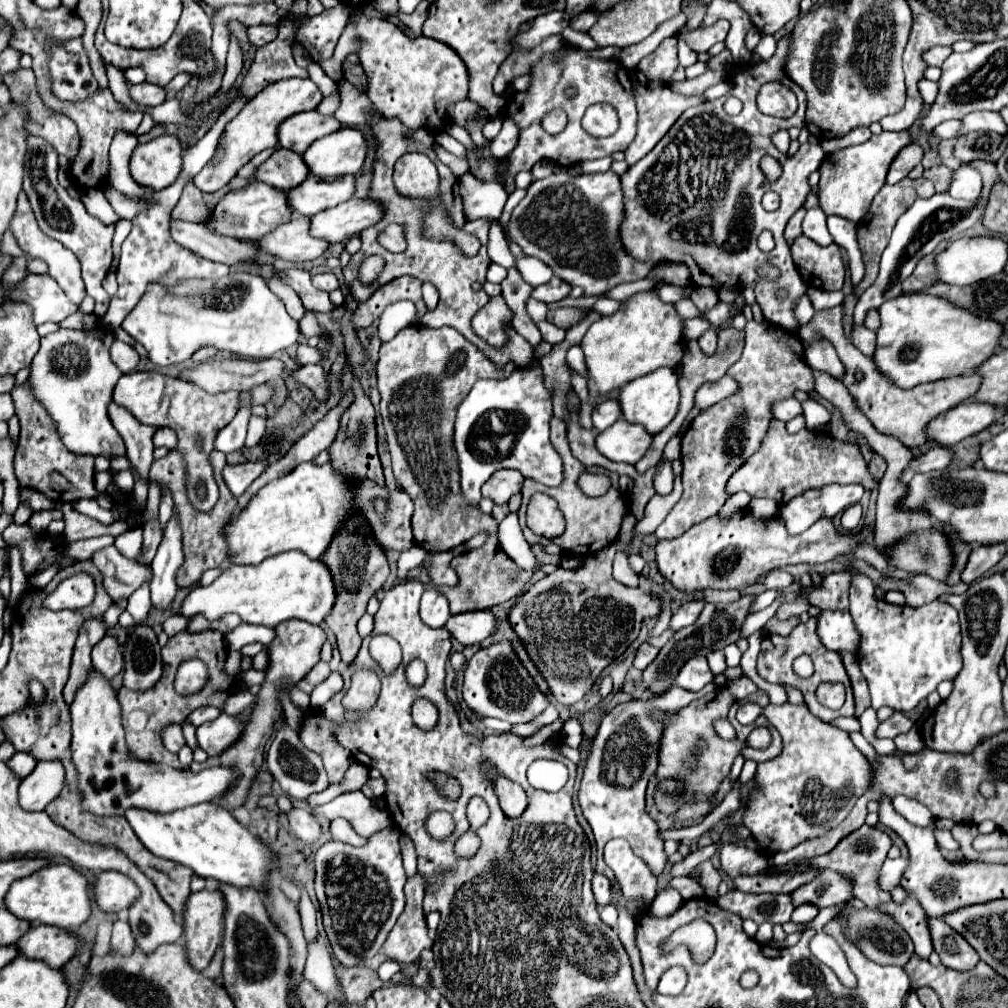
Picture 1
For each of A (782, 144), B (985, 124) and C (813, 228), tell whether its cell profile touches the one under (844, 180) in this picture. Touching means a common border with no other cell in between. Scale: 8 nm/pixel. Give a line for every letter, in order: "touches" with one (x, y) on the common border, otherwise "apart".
A: apart
B: apart
C: touches (820, 207)

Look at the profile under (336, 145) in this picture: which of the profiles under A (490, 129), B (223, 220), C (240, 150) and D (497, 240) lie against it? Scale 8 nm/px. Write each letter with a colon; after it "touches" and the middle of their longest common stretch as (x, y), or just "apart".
A: apart
B: apart
C: apart
D: apart

